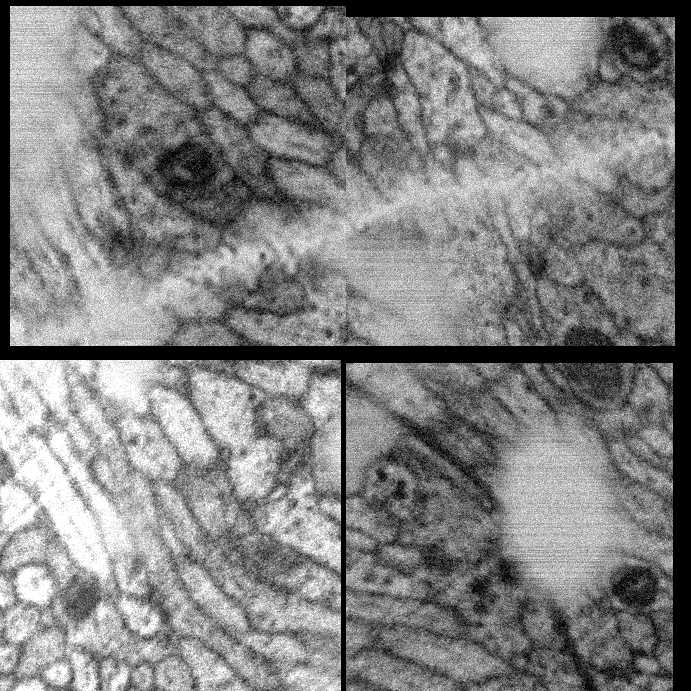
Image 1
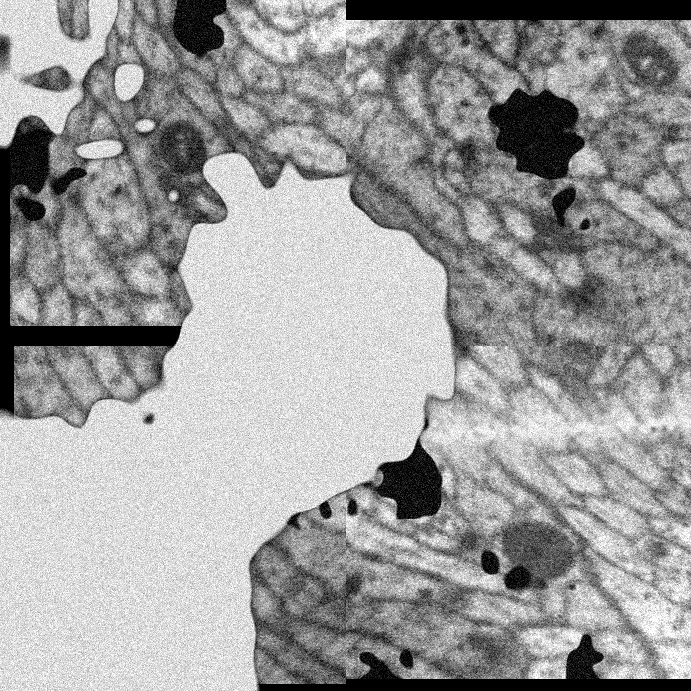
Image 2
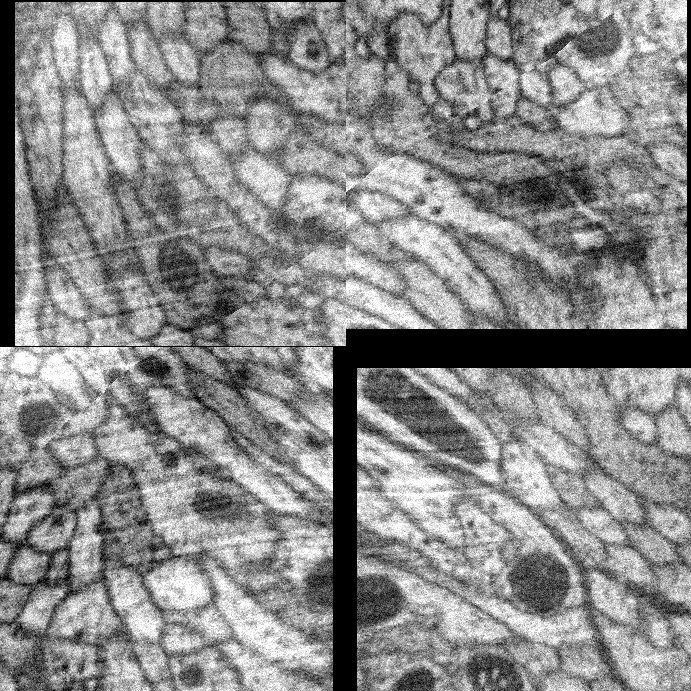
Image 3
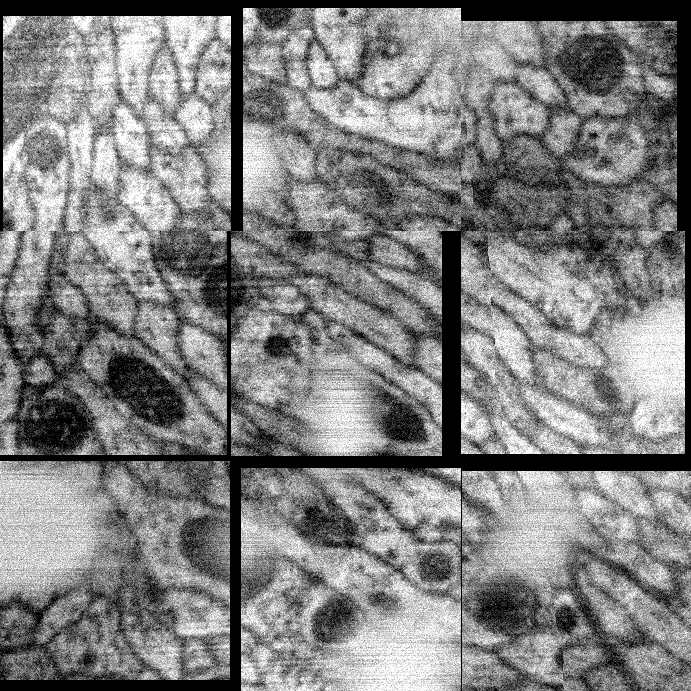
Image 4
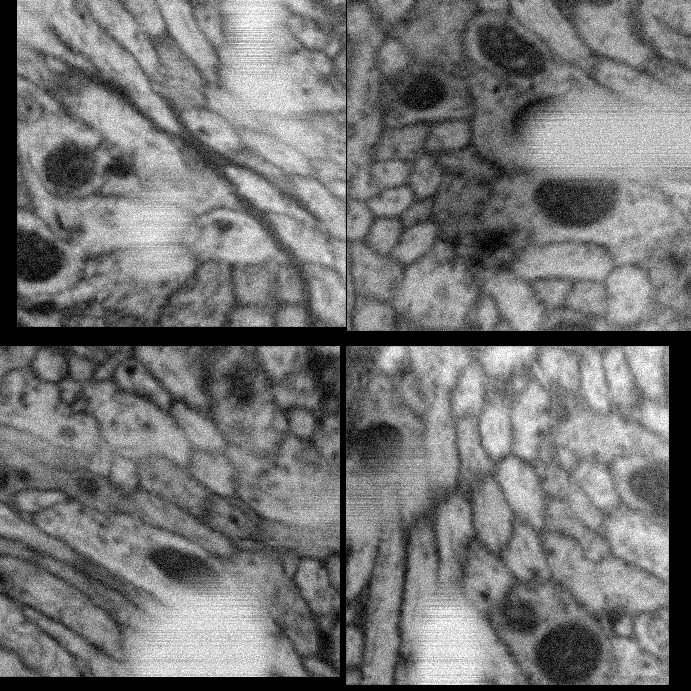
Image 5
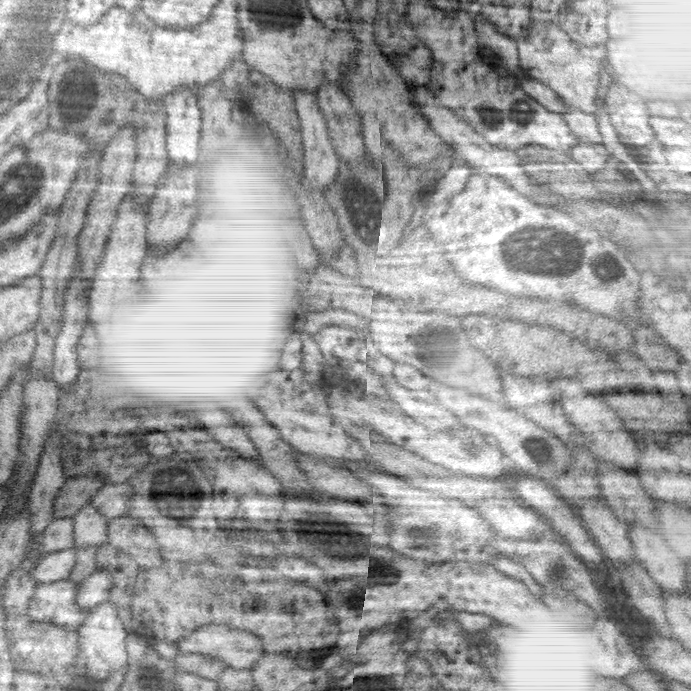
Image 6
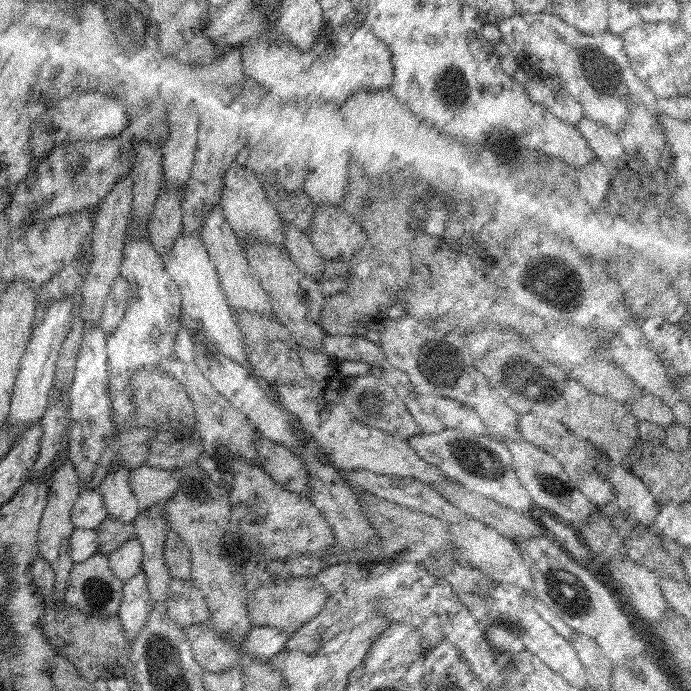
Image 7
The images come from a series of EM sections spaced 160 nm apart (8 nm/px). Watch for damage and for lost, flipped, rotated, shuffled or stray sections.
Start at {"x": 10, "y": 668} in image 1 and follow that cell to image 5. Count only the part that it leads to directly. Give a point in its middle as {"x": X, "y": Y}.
{"x": 372, "y": 273}

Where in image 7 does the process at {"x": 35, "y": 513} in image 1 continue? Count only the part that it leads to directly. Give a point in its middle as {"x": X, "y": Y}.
{"x": 153, "y": 486}

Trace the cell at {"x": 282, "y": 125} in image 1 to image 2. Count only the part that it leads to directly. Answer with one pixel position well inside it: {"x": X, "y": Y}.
{"x": 300, "y": 146}

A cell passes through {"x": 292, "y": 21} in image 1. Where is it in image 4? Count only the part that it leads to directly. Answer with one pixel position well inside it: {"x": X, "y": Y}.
{"x": 323, "y": 74}

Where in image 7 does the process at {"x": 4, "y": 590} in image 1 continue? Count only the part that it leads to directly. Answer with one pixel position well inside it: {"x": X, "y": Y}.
{"x": 89, "y": 513}

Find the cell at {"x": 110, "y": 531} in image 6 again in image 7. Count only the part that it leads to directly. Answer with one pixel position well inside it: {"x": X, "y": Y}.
{"x": 178, "y": 558}

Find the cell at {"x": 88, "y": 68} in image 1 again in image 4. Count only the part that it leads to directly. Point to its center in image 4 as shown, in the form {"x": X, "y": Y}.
{"x": 141, "y": 193}

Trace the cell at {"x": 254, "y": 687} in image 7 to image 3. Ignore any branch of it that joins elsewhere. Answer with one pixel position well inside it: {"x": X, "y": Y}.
{"x": 210, "y": 623}

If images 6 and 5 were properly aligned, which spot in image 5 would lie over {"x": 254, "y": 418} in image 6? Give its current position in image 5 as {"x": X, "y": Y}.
{"x": 611, "y": 56}

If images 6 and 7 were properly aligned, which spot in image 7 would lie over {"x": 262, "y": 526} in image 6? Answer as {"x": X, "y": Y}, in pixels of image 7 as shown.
{"x": 283, "y": 527}

